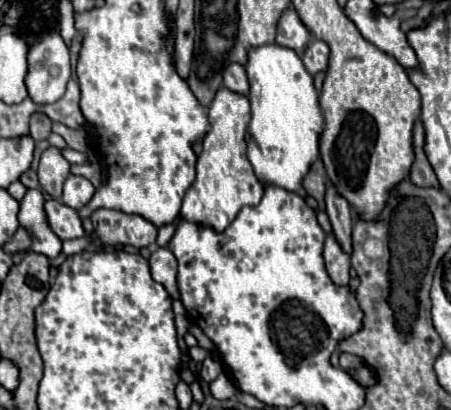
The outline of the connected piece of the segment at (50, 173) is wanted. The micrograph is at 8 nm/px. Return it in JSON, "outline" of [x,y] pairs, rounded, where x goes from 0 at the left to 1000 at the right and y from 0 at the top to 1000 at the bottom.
{"outline":[[[109,359],[91,388],[86,388],[86,407],[82,407],[82,427],[86,427],[86,451],[100,471],[109,471],[118,485],[135,485],[140,471],[140,446],[153,427],[153,393],[135,378],[131,363]]]}

